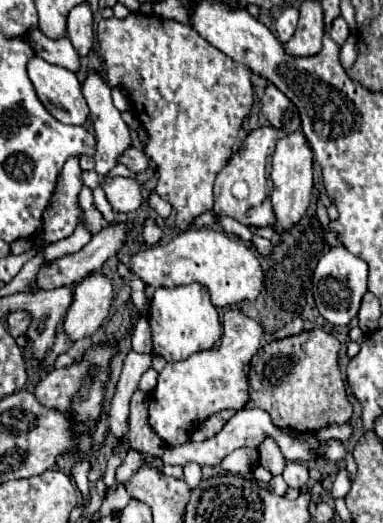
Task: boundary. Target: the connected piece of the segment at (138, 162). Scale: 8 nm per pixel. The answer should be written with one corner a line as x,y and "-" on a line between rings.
132,146
128,152
122,154
120,162
126,164
126,166
128,166
132,172
136,172
136,174
142,174
142,172
148,170
148,156
146,156
140,148
134,148
134,146

